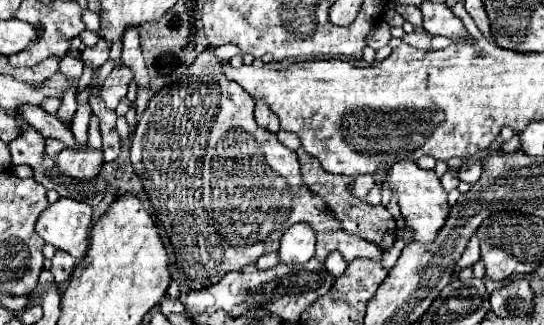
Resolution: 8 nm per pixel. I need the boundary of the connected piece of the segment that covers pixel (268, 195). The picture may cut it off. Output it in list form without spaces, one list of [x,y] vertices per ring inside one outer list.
[[[210,50],[198,54],[198,58],[188,66],[192,72],[184,76],[184,88],[192,84],[196,92],[204,88],[204,96],[208,96],[208,104],[212,104],[212,120],[220,124],[220,128],[212,128],[208,132],[208,148],[204,148],[204,160],[200,160],[200,168],[196,168],[196,176],[184,176],[184,180],[168,180],[168,176],[158,176],[160,170],[166,170],[166,156],[168,156],[168,120],[176,120],[176,112],[168,112],[168,92],[156,92],[150,98],[148,108],[140,116],[134,136],[130,158],[136,168],[136,174],[142,178],[146,188],[148,200],[154,208],[154,218],[160,232],[166,236],[168,244],[172,246],[172,278],[186,294],[190,290],[200,290],[212,286],[222,280],[224,274],[232,270],[240,270],[248,264],[254,264],[262,254],[278,250],[280,236],[298,222],[310,222],[318,232],[318,256],[324,260],[330,252],[340,250],[346,262],[354,258],[367,258],[374,261],[382,259],[382,249],[358,236],[352,236],[342,230],[342,224],[328,208],[328,204],[310,192],[302,182],[298,156],[294,150],[282,146],[276,134],[260,128],[254,120],[254,98],[234,80],[226,78],[222,66],[228,60],[216,58]]]

